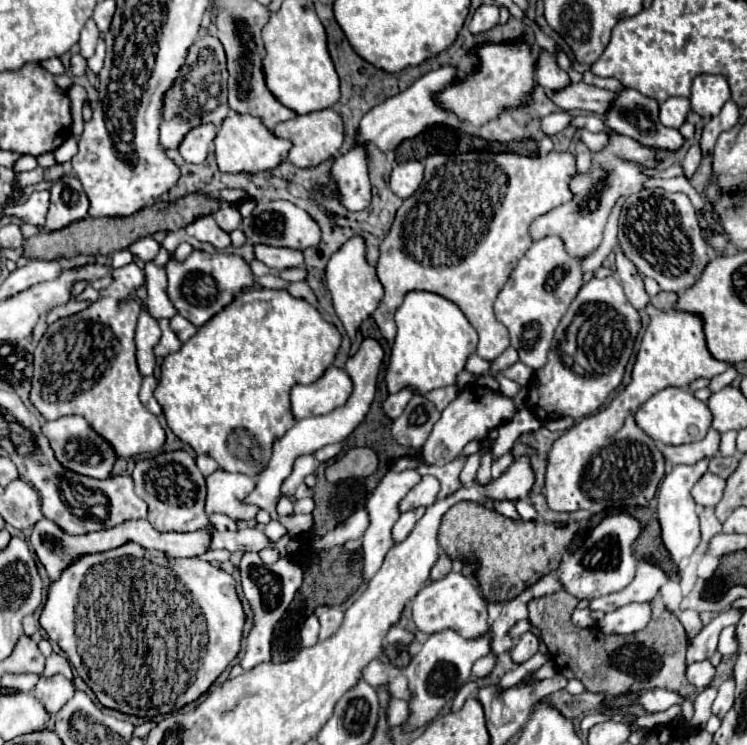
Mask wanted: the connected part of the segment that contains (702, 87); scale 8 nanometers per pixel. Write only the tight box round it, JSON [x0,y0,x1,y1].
[691,74,731,116]

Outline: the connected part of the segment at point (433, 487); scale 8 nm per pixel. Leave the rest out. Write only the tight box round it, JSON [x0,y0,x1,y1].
[399,476,439,514]

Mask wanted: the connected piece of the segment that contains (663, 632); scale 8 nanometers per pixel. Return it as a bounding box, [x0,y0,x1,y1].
[529,590,695,696]

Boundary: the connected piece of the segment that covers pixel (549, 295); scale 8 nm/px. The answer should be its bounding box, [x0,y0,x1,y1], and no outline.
[495,236,581,370]

